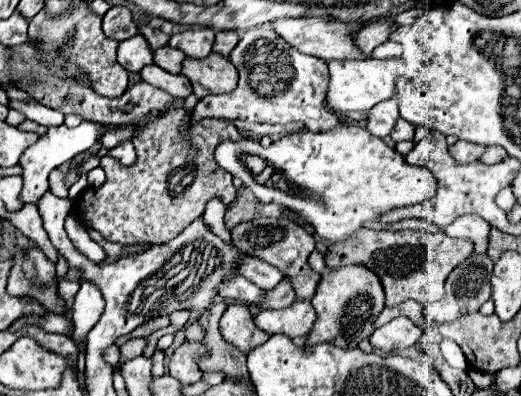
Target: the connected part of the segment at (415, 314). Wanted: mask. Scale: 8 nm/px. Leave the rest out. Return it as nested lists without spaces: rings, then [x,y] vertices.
[[[407,300],[407,302],[403,302],[403,304],[395,306],[395,308],[385,308],[381,312],[381,316],[399,316],[399,314],[411,318],[413,322],[421,322],[423,320],[423,306],[419,302],[415,302],[415,300]]]

